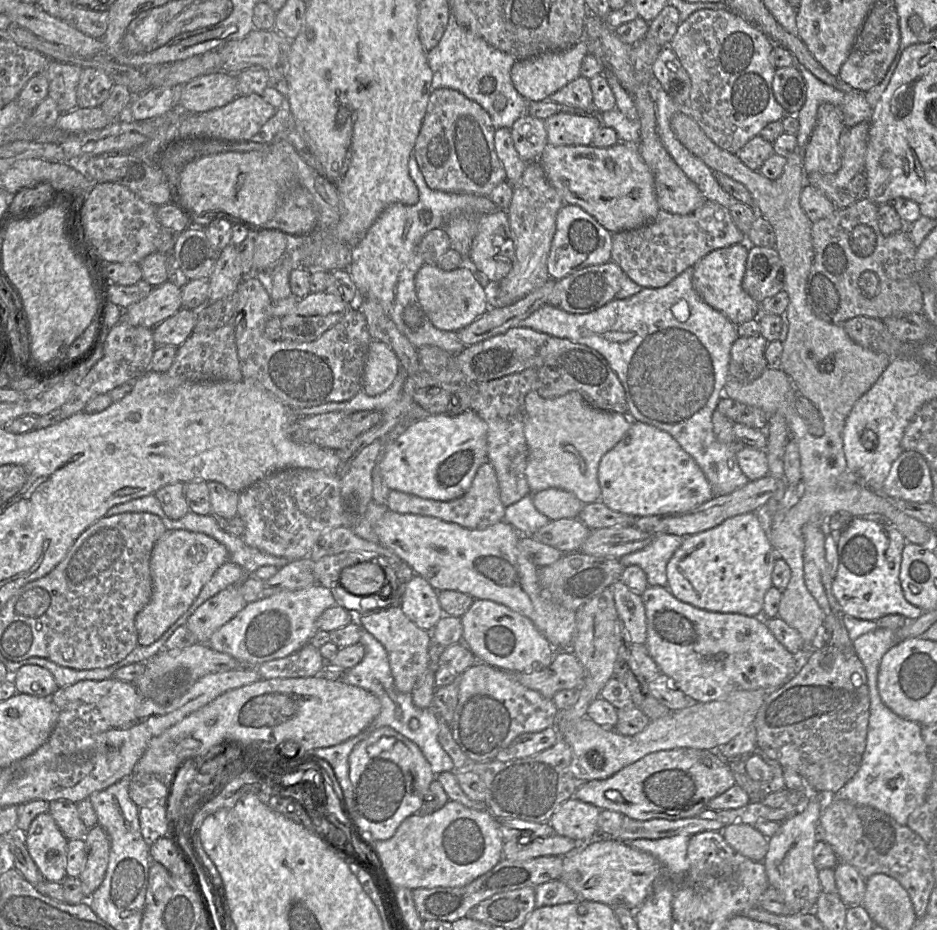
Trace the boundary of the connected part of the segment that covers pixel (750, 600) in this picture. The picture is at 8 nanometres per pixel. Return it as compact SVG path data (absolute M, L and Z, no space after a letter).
M758 512L739 514L714 528L684 537L681 546L667 563L667 588L680 601L700 609L762 617L764 596L773 586L772 572L777 557L761 515Z

